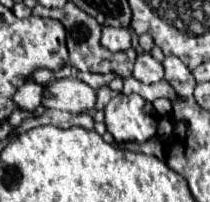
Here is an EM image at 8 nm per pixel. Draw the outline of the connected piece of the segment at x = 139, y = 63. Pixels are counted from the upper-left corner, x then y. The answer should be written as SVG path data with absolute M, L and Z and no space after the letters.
M138 53L134 65L134 77L142 83L158 83L164 77L164 67L150 53Z

